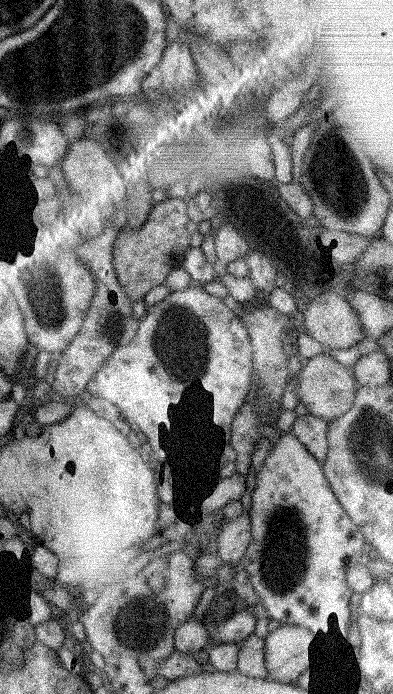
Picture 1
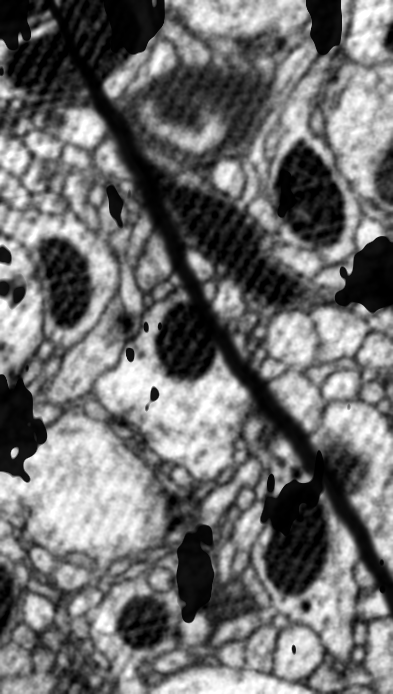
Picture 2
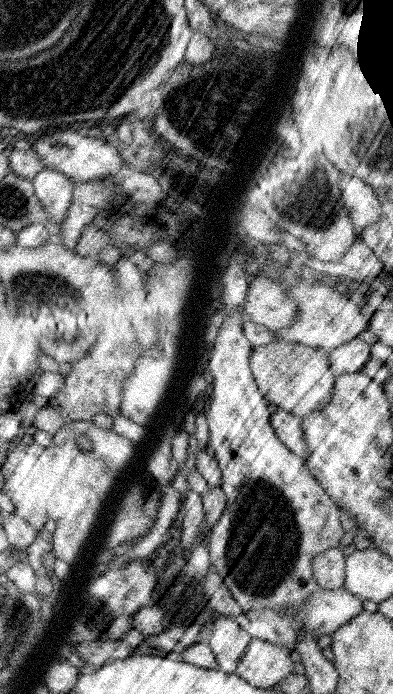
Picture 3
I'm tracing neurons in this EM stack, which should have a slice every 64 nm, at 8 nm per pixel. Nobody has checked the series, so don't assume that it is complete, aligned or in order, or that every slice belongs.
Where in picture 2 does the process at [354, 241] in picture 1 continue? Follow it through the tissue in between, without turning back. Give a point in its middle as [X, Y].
[306, 264]

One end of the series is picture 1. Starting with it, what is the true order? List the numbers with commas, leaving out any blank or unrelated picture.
1, 2, 3

